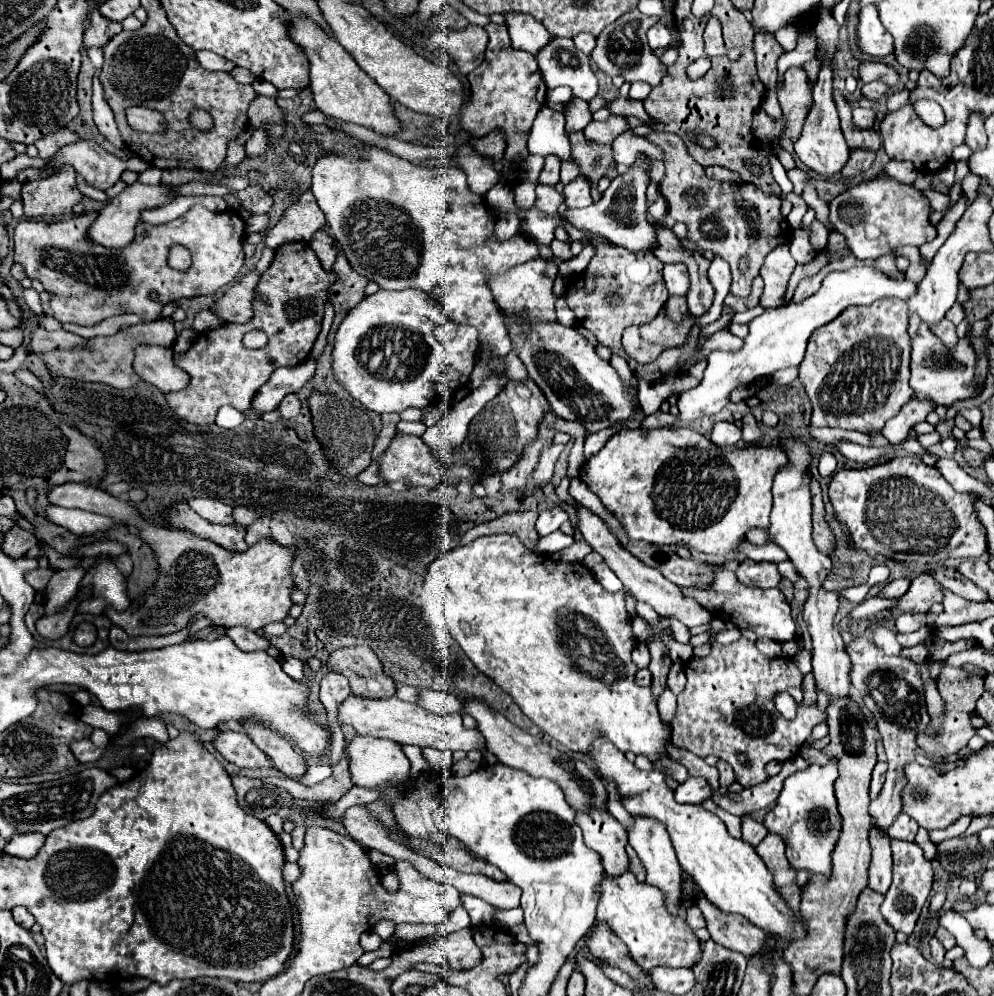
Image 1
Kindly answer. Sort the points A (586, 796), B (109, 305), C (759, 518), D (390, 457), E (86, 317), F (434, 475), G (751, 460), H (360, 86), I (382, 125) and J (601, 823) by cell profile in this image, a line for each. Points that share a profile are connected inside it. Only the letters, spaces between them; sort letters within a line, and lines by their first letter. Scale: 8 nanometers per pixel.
A
B E
C G
D F
H I
J

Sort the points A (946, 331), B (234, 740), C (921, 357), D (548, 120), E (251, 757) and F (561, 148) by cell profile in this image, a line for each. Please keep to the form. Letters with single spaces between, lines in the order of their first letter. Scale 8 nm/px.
A
B E
C
D F

